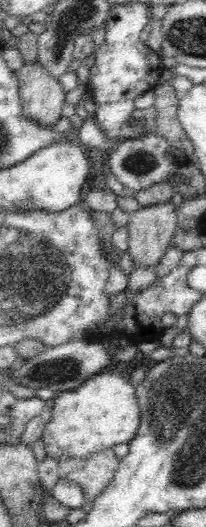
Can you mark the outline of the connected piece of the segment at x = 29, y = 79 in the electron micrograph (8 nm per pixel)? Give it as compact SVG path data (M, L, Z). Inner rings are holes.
M39 62L25 63L17 71L24 114L39 124L53 126L61 116L67 91Z

